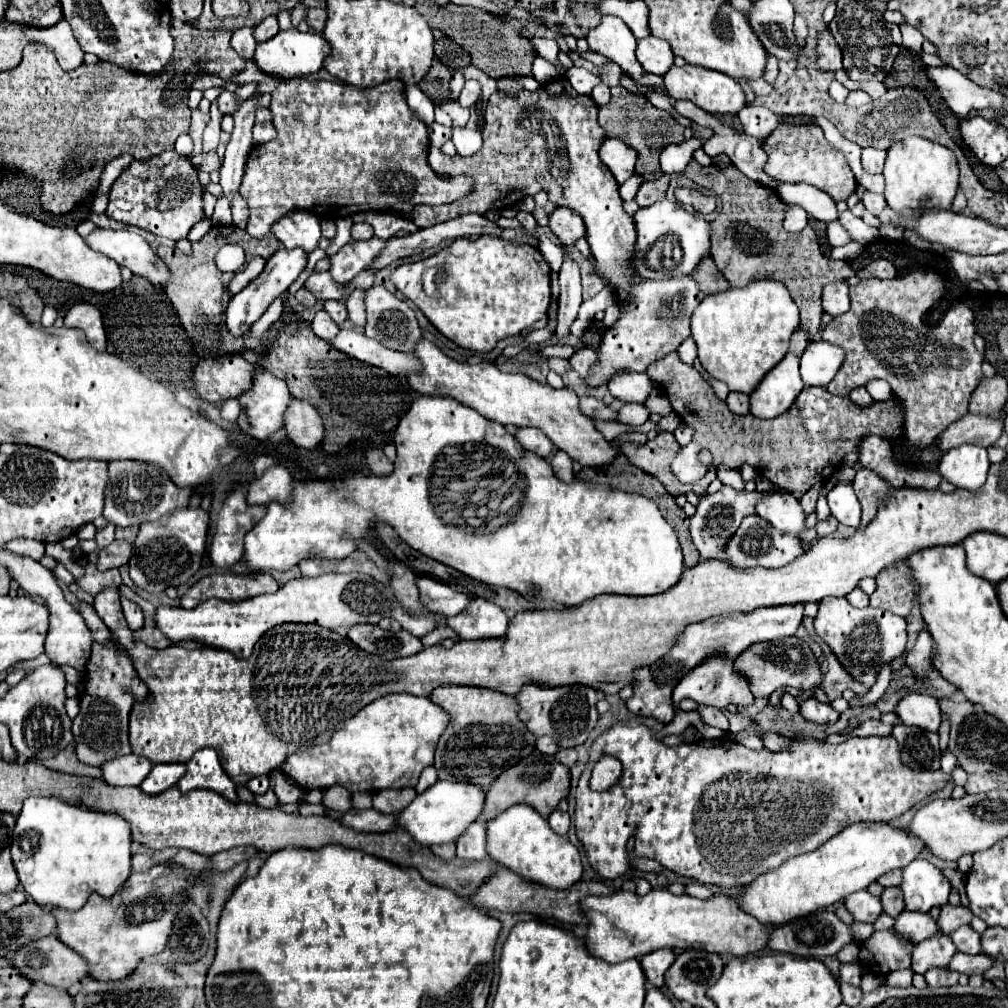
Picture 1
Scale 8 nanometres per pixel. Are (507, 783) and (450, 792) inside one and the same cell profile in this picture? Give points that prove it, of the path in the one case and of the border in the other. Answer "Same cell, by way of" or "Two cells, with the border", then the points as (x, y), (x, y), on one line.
Two cells, with the border (478, 820), (478, 818), (481, 816), (481, 813), (483, 812), (483, 807), (485, 806), (485, 789)

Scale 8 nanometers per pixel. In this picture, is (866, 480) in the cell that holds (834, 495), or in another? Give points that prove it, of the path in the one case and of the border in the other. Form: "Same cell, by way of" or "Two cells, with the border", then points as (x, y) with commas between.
Two cells, with the border (852, 485), (856, 498), (859, 500), (862, 509), (861, 522), (857, 529)

